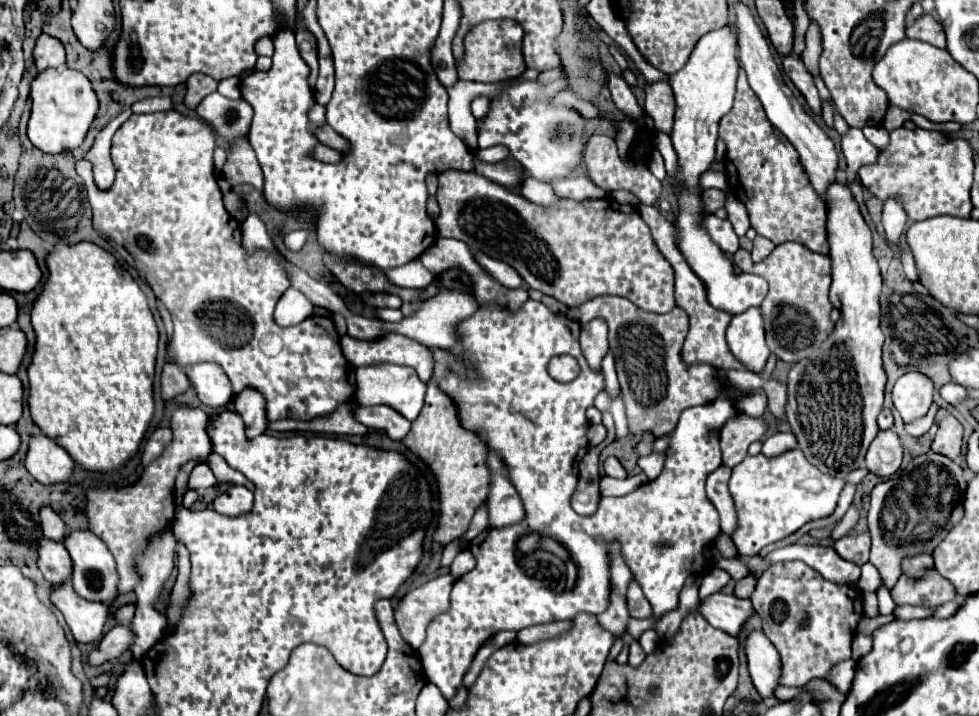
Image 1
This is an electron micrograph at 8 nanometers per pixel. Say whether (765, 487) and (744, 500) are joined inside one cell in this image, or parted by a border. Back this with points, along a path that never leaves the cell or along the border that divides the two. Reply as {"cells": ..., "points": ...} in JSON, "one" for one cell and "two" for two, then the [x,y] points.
{"cells":"one","points":[[754,493]]}

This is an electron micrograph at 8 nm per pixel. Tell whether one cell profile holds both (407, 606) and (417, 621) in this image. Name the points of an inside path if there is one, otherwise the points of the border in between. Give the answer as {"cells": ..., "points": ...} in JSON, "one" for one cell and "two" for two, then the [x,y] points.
{"cells":"one","points":[[409,615]]}

